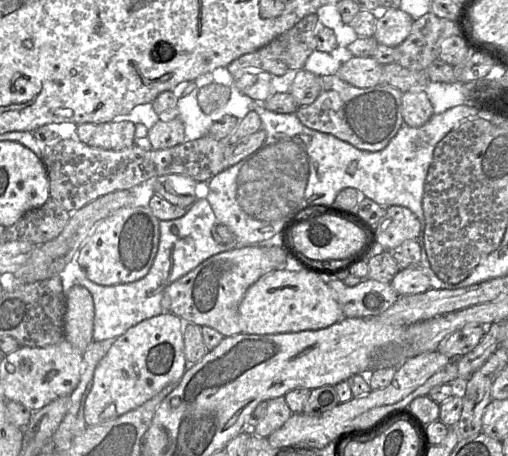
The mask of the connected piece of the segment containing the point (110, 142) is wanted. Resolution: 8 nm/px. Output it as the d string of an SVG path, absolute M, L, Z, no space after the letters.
M126 119L105 123L84 123L77 126L75 137L97 148L123 150L135 145L136 124Z

